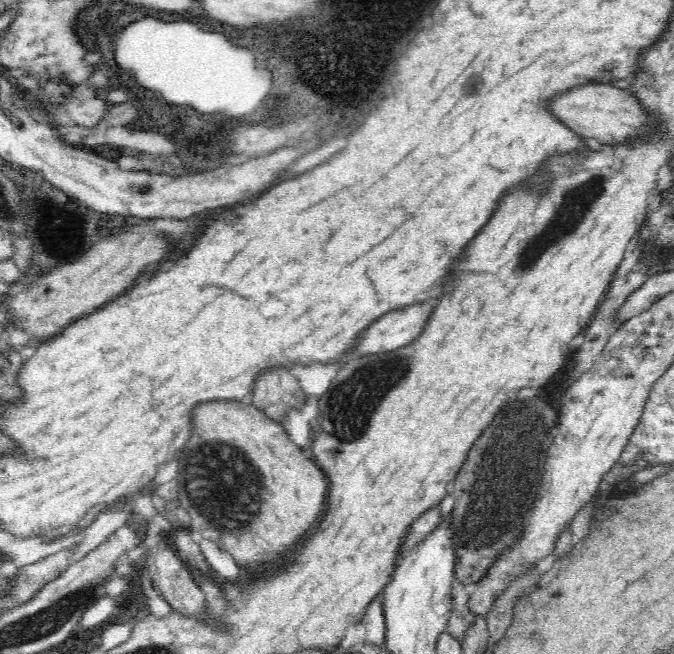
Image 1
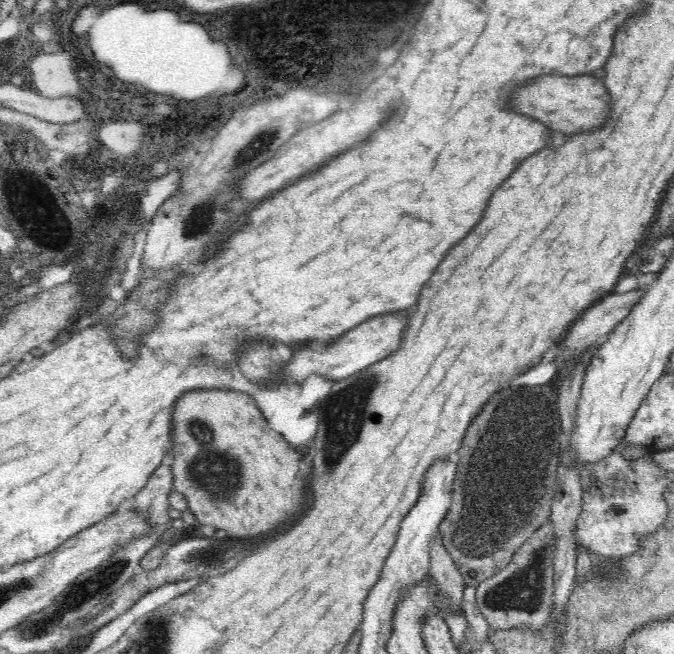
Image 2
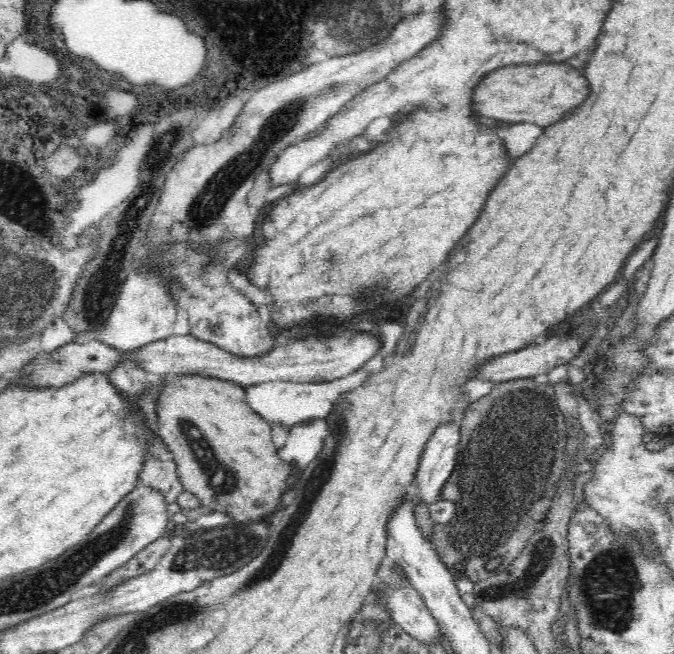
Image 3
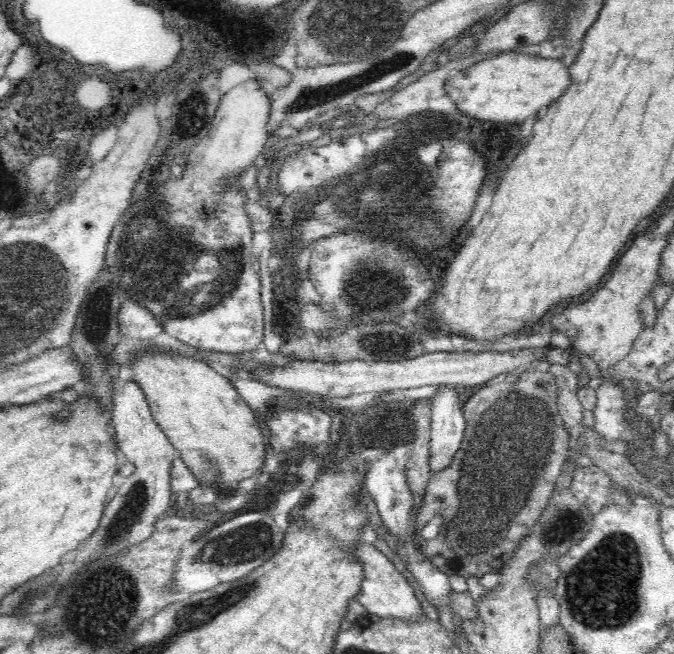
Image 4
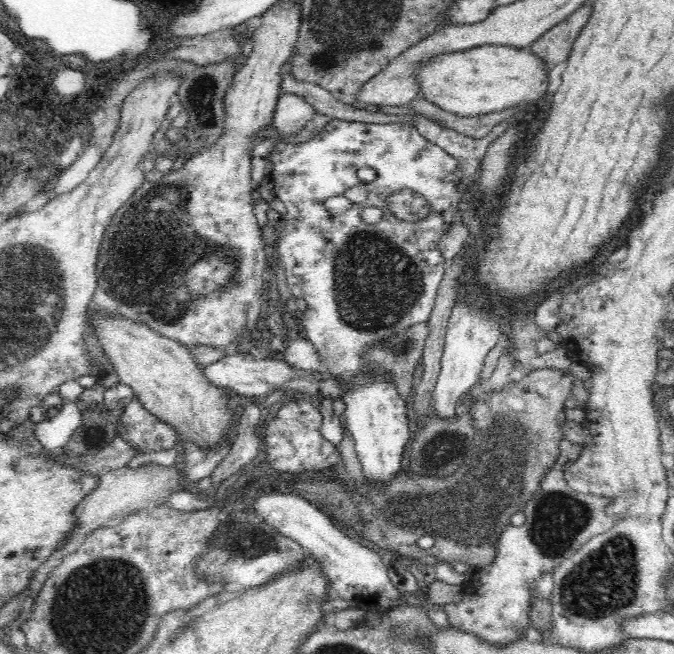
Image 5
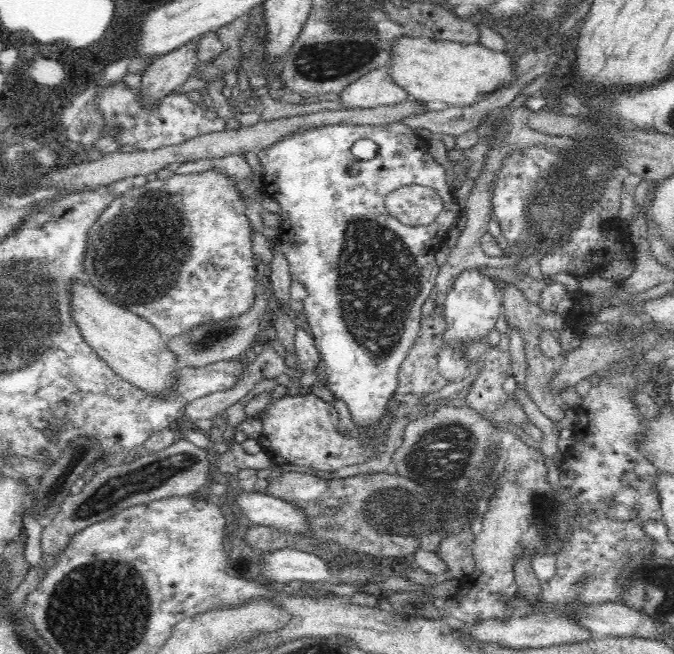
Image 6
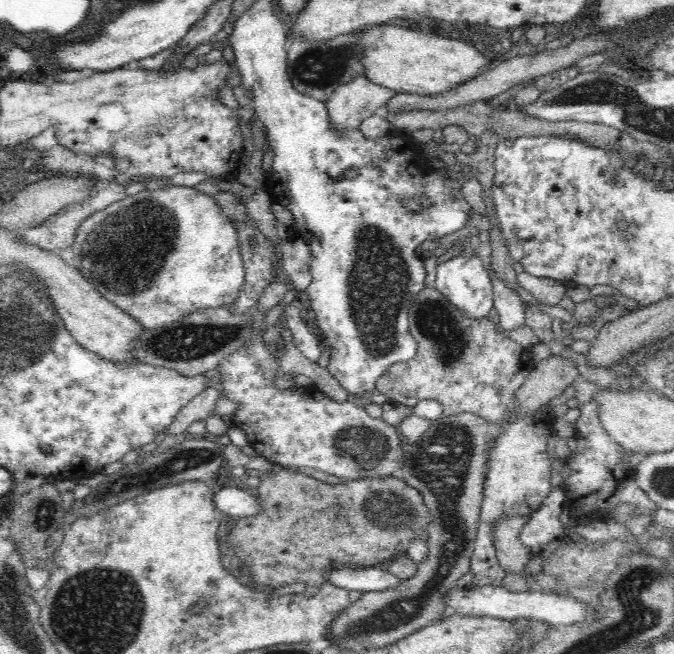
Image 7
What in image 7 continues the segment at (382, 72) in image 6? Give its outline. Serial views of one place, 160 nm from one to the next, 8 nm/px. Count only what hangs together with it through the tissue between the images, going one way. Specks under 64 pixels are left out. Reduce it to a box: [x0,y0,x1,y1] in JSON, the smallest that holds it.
[325,75,398,130]

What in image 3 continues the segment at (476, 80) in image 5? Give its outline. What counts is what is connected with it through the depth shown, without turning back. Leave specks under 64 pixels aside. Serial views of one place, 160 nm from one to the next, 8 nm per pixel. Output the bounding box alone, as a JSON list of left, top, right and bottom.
[474,64,589,126]

